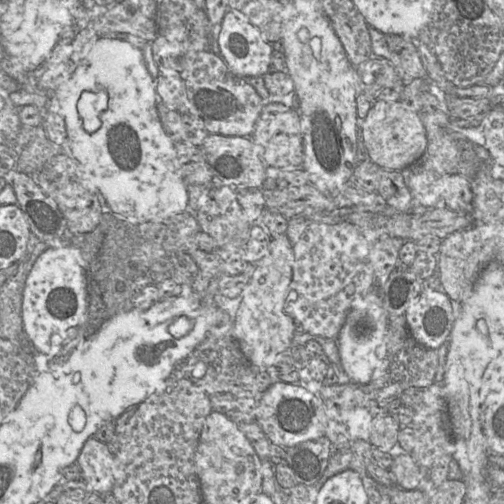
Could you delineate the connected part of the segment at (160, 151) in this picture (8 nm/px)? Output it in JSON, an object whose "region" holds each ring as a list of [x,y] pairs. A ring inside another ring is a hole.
{"region":[[[100,36],[93,45],[87,57],[80,63],[76,71],[73,73],[71,78],[62,83],[54,91],[55,96],[59,102],[60,115],[64,118],[67,139],[72,152],[72,159],[79,166],[80,170],[86,174],[86,177],[91,181],[98,189],[108,207],[116,214],[124,216],[130,223],[141,224],[143,222],[159,222],[172,215],[182,213],[188,210],[189,195],[187,190],[187,184],[183,180],[180,172],[179,162],[175,150],[175,146],[171,138],[165,132],[157,109],[157,95],[155,92],[155,79],[150,75],[146,63],[143,58],[142,50],[135,47],[131,43],[117,39],[114,37]],[[105,90],[108,95],[108,104],[106,110],[102,115],[96,111],[96,107],[88,106],[88,109],[80,111],[80,114],[84,118],[84,124],[87,128],[87,132],[83,129],[83,122],[78,114],[77,102],[81,94],[85,91],[98,91]]]}

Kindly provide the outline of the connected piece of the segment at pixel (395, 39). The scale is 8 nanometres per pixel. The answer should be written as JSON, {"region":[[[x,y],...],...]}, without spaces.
{"region":[[[369,27],[369,33],[371,37],[372,55],[387,59],[394,66],[405,84],[414,79],[427,78],[426,69],[417,49],[416,39],[409,39],[396,34],[384,34],[372,27]]]}

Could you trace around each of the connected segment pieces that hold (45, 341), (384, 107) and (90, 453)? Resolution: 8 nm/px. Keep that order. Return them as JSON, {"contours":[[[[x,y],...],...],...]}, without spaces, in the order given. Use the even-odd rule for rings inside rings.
{"contours":[[[[73,245],[48,247],[35,260],[22,292],[23,332],[35,353],[54,356],[70,333],[85,323],[87,312],[87,262]]],[[[401,101],[372,103],[363,119],[363,139],[371,161],[386,170],[403,172],[423,158],[427,149],[427,135],[420,115]]],[[[89,438],[83,445],[77,464],[82,471],[88,490],[100,495],[109,494],[113,488],[113,450],[109,445]]]]}

